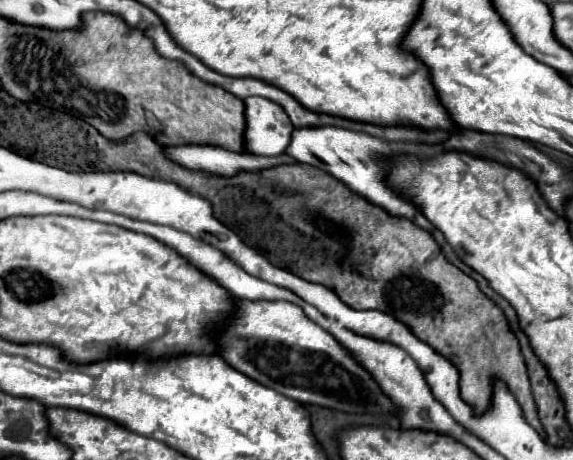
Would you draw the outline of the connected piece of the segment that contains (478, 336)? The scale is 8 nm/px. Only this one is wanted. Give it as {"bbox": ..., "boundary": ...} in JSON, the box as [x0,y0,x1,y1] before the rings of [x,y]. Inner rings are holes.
{"bbox":[183,164,547,440],"boundary":[[[285,164],[261,172],[241,172],[235,178],[207,178],[205,174],[187,172],[183,174],[183,186],[193,194],[205,196],[213,204],[217,220],[229,226],[247,246],[263,254],[271,264],[293,272],[295,276],[333,288],[347,306],[355,310],[381,310],[393,318],[411,326],[411,330],[431,344],[439,354],[449,358],[461,372],[461,398],[473,406],[475,414],[485,414],[491,408],[493,382],[501,380],[509,392],[515,396],[517,404],[523,410],[525,420],[547,440],[543,426],[537,416],[537,404],[531,392],[531,382],[527,376],[527,366],[519,352],[519,342],[513,332],[507,328],[505,316],[499,308],[477,288],[477,282],[461,272],[457,266],[447,262],[439,250],[433,236],[419,228],[409,218],[391,216],[381,206],[371,204],[367,198],[351,192],[341,180],[333,178],[321,168],[311,164]],[[323,216],[343,230],[349,230],[349,240],[331,240],[321,234],[313,220]],[[347,242],[347,252],[341,256],[341,246]]]}

